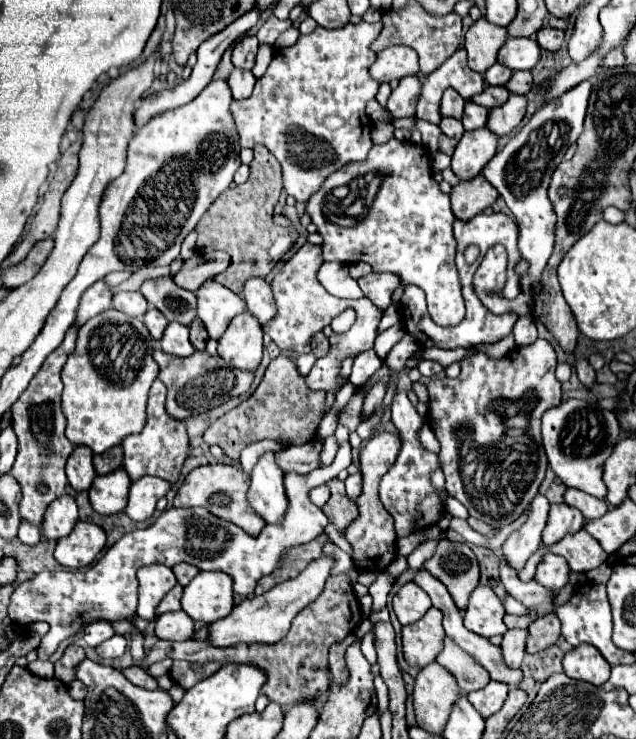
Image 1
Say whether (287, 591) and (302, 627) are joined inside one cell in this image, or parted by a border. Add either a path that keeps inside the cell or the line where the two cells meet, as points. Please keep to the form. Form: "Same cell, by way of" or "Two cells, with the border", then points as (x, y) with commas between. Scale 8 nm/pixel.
Two cells, with the border (267, 644), (276, 643), (287, 636), (293, 619), (303, 609), (306, 609), (311, 603), (315, 602), (315, 599), (323, 592), (326, 582)

